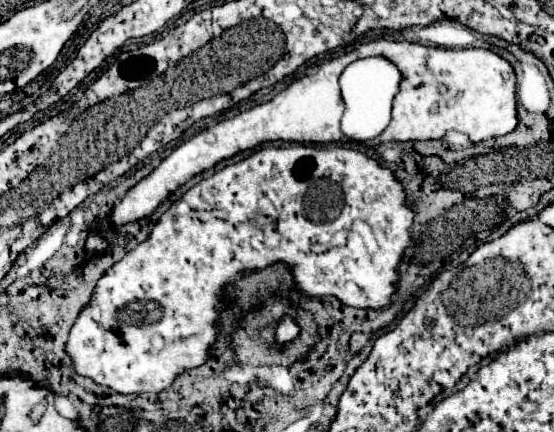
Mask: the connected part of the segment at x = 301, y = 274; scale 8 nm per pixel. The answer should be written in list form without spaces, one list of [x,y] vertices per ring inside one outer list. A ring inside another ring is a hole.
[[[292,144],[292,146],[268,146],[268,148],[260,148],[256,152],[252,152],[250,156],[242,158],[240,162],[228,164],[222,170],[218,170],[216,174],[208,176],[206,180],[198,182],[196,186],[192,186],[190,190],[186,190],[176,202],[172,202],[172,206],[156,220],[156,224],[150,230],[150,236],[140,242],[134,250],[130,250],[122,260],[118,260],[116,264],[112,264],[112,268],[108,272],[104,272],[92,292],[90,302],[80,310],[78,318],[74,320],[74,326],[68,332],[68,342],[66,342],[66,354],[72,360],[72,368],[80,374],[86,376],[90,380],[94,380],[100,386],[110,388],[112,392],[118,394],[142,394],[142,392],[160,392],[164,388],[168,388],[178,370],[190,370],[196,368],[200,364],[204,364],[210,358],[210,346],[216,340],[216,322],[218,322],[218,308],[222,306],[218,292],[222,286],[226,286],[228,282],[240,278],[242,270],[260,270],[268,264],[274,264],[278,260],[284,260],[286,264],[290,264],[294,270],[294,278],[296,278],[296,286],[298,290],[306,292],[308,296],[336,296],[342,304],[346,306],[354,306],[354,308],[370,308],[370,310],[380,310],[392,304],[392,296],[398,292],[398,284],[400,284],[400,272],[398,266],[402,262],[402,254],[404,250],[412,244],[410,238],[410,228],[414,224],[416,212],[412,208],[412,202],[408,202],[408,196],[402,188],[402,182],[394,176],[394,170],[388,166],[382,166],[378,160],[366,156],[360,150],[354,148],[342,148],[342,146],[332,146],[332,148],[324,148],[324,146],[306,146],[306,144]],[[354,220],[364,220],[372,230],[374,236],[380,244],[380,250],[376,254],[370,254],[368,248],[364,246],[364,240],[358,232],[350,230]]]

